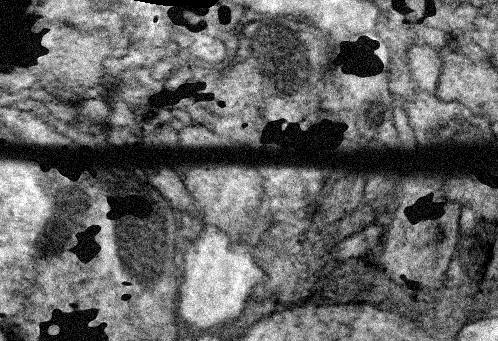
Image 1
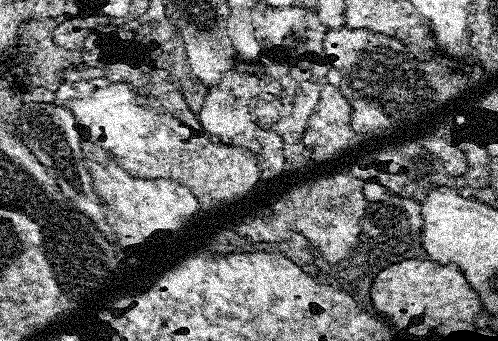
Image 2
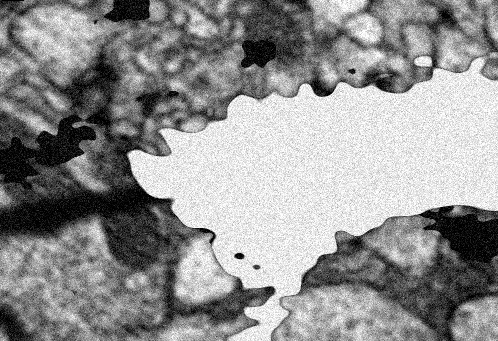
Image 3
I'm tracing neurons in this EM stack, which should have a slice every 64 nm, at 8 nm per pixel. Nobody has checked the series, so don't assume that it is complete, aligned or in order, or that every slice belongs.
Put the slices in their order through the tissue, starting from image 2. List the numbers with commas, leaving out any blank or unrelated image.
2, 3, 1

